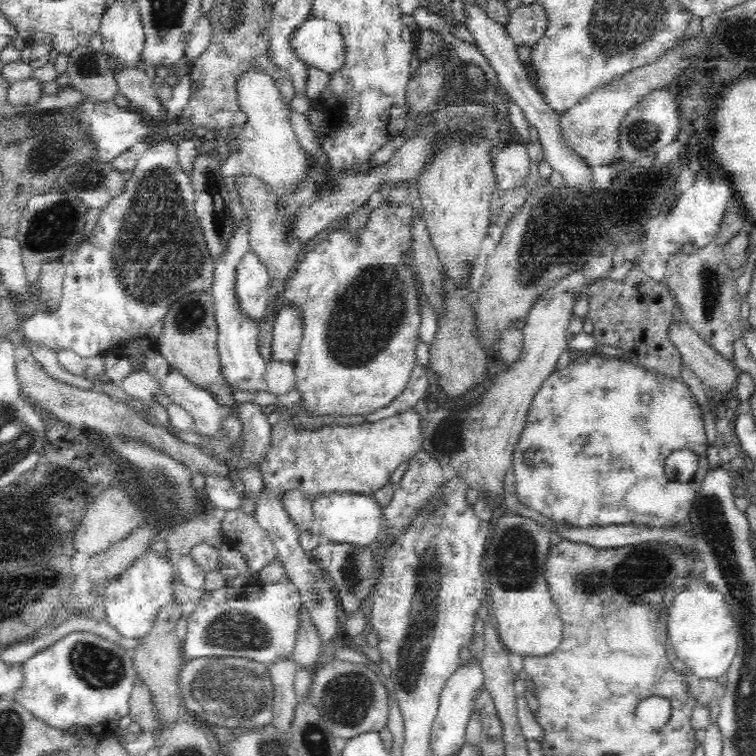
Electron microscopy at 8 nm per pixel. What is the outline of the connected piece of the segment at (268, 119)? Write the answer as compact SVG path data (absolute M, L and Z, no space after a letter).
M248 70L240 82L236 84L240 110L246 114L246 124L242 132L238 132L240 148L236 154L228 156L222 164L222 176L232 182L232 178L248 174L252 178L260 178L270 192L276 196L288 196L298 190L302 180L306 178L308 166L314 162L312 156L300 146L292 126L290 126L290 106L282 102L278 84L272 82L270 76L260 70Z

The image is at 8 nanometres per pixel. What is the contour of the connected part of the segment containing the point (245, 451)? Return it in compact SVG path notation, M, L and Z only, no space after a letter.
M244 402L236 408L236 416L242 420L244 426L244 446L242 446L242 460L236 464L236 470L246 470L248 466L256 466L262 472L262 460L272 442L272 426L268 424L268 416L264 414L262 406L254 402Z

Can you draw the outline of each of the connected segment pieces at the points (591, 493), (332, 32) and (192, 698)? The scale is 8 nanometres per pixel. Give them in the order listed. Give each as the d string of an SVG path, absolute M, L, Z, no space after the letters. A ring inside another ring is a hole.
M580 354L576 356L568 368L562 368L562 370L556 370L552 376L548 376L548 380L542 384L540 392L536 394L534 402L532 402L532 408L530 408L530 414L528 414L528 424L524 428L524 434L520 438L520 444L516 446L514 450L514 478L516 478L516 496L520 500L522 506L528 506L532 510L536 510L538 514L554 520L556 524L564 524L568 528L610 528L610 526L648 526L648 530L652 528L660 528L660 530L666 530L666 528L682 528L688 524L688 518L690 518L690 512L692 512L692 506L696 502L696 496L702 488L702 482L710 470L710 458L708 458L708 438L706 438L706 430L704 430L704 418L702 418L702 410L698 406L698 400L694 398L694 394L688 390L688 384L684 384L682 380L672 380L670 376L664 376L660 372L650 372L650 370L644 370L640 368L638 364L634 364L632 360L624 358L610 358L610 356L604 356L604 354ZM524 448L544 448L548 452L548 458L544 460L544 464L536 466L536 476L530 474L530 472L524 472ZM676 450L692 450L696 456L698 456L698 472L696 472L696 478L686 482L686 484L674 484L666 478L666 460L672 452Z
M308 18L290 38L296 56L308 66L328 76L340 72L346 64L346 46L340 26L330 20Z
M198 658L184 662L178 678L182 706L188 710L190 718L200 724L208 742L218 744L218 736L212 732L212 726L254 730L272 724L274 684L268 670L270 668L266 664L258 664L248 658Z

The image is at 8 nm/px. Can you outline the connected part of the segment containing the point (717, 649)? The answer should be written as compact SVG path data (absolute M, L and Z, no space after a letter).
M690 578L686 590L676 594L672 608L668 610L668 644L674 648L676 656L700 680L724 680L738 650L738 628L726 596L712 590L702 578Z

